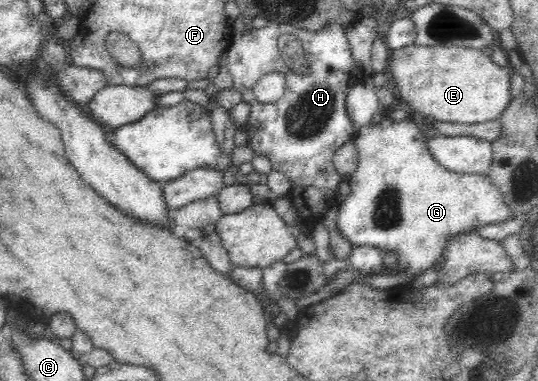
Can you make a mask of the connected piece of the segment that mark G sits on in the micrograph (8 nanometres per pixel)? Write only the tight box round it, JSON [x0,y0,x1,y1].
[337,116,515,275]

